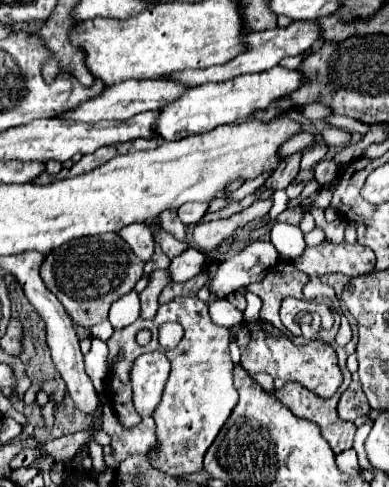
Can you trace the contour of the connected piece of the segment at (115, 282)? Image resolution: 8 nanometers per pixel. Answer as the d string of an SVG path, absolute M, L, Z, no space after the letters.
M104 233L102 237L80 237L64 243L46 255L40 277L44 285L58 297L74 323L96 325L108 319L110 305L122 295L130 293L144 273L144 261L140 261L132 249L122 241L118 233Z

